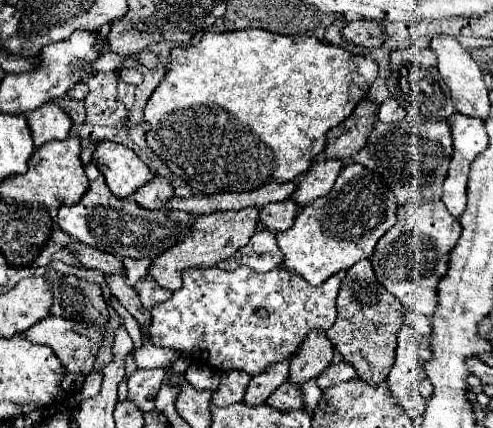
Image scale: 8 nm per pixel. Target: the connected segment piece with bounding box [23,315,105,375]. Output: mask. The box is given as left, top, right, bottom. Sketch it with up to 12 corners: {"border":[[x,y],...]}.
{"border":[[49,315],[23,337],[89,375],[105,329]]}

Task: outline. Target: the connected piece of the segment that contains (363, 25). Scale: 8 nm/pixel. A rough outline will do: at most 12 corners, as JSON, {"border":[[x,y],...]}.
{"border":[[353,19],[341,33],[363,49],[383,43],[379,21]]}

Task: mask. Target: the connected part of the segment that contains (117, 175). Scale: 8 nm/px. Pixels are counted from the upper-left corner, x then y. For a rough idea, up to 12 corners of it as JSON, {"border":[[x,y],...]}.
{"border":[[99,141],[93,161],[125,199],[155,173],[125,145]]}

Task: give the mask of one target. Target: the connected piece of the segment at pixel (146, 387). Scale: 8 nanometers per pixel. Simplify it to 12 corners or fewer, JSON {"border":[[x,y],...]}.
{"border":[[165,369],[135,371],[127,399],[141,411],[155,409]]}

